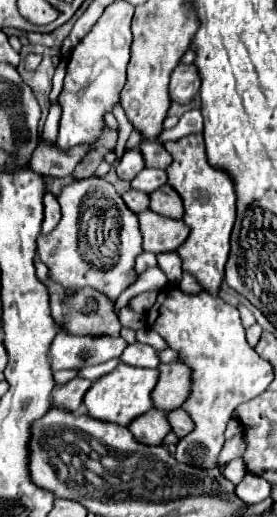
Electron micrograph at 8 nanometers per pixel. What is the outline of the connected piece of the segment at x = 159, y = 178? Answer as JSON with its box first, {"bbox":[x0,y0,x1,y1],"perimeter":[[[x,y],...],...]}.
{"bbox":[131,169,167,193],"perimeter":[[[143,169],[139,175],[135,175],[135,179],[131,181],[131,187],[143,193],[151,193],[165,183],[167,183],[167,175],[163,169]]]}

